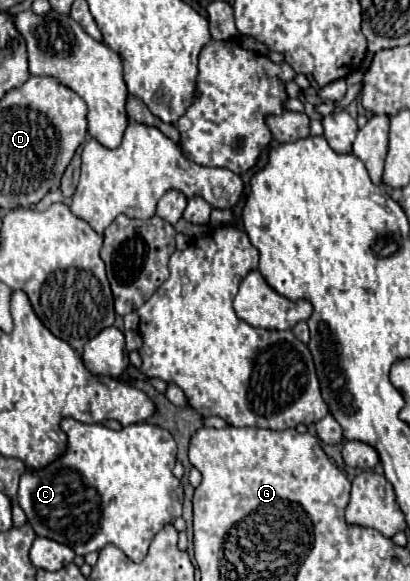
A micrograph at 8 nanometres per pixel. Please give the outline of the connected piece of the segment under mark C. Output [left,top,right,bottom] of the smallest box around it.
[17,418,183,562]

